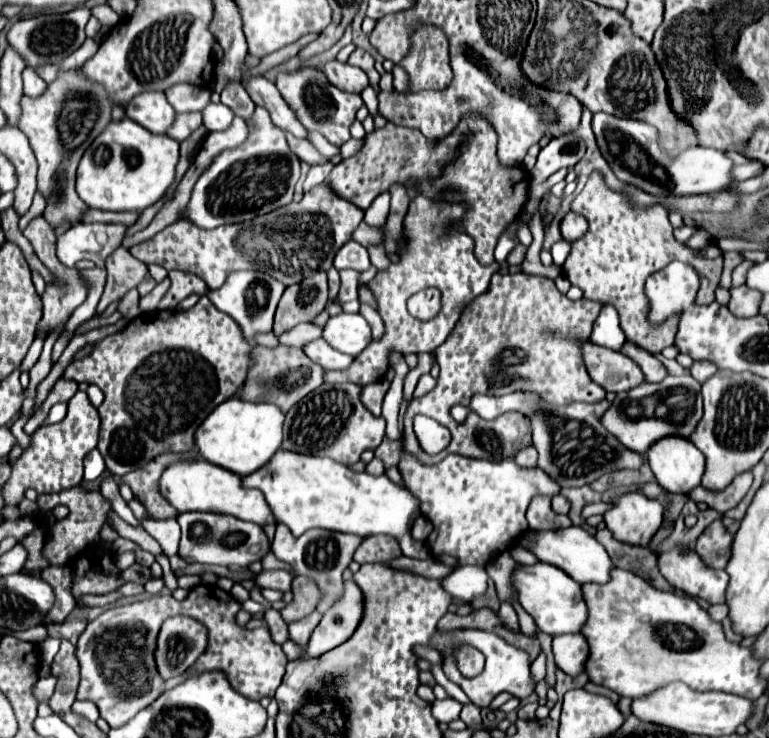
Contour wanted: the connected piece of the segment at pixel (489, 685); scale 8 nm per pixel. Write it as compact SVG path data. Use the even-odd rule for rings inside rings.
M460 630L460 632L450 632L450 634L440 634L436 632L436 650L444 656L444 674L448 676L448 680L452 680L454 684L458 684L466 694L468 698L480 706L480 708L486 708L490 706L490 702L500 694L500 692L510 692L512 696L524 700L528 698L534 688L536 688L536 682L532 678L532 672L530 672L530 654L508 644L504 638L500 638L498 634L494 632L486 632L486 630ZM460 644L472 644L474 648L478 648L484 656L486 656L486 668L480 676L476 678L464 678L456 664L454 664L454 658L452 658L452 650Z

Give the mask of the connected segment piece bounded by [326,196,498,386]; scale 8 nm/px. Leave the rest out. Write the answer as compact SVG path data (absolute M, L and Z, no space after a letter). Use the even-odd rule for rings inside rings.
M416 196L410 200L412 212L408 212L408 236L412 236L412 244L408 244L408 252L400 256L400 264L390 264L388 270L378 272L374 280L368 284L378 302L378 312L386 324L386 334L382 340L374 340L360 356L354 358L352 366L346 370L326 372L328 382L352 382L358 386L372 384L382 380L388 368L388 350L406 352L434 352L454 330L460 320L464 308L488 290L492 274L498 270L498 262L484 266L474 256L474 240L458 230L458 224L464 220L464 212L468 210L464 204L450 204L446 200L430 200L426 196ZM436 286L442 292L442 310L436 320L416 320L408 314L406 302L412 294Z

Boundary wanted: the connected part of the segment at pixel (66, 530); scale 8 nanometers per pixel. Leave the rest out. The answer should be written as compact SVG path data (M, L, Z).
M74 486L56 494L38 496L40 508L54 508L58 504L66 504L70 508L70 514L52 528L42 554L52 566L66 566L66 564L72 564L78 554L82 554L84 550L100 542L100 530L102 530L102 524L106 522L106 514L112 510L112 504L108 498L102 496L100 490L86 490L82 486Z

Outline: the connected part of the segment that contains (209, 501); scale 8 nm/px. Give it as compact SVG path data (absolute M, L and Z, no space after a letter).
M208 460L170 464L164 470L160 492L178 512L190 512L190 510L216 512L216 514L230 514L246 522L254 522L258 526L278 524L278 520L272 516L272 510L266 504L264 494L260 490L244 488L242 478L238 474L228 472L226 468L220 468L216 464L210 464Z

